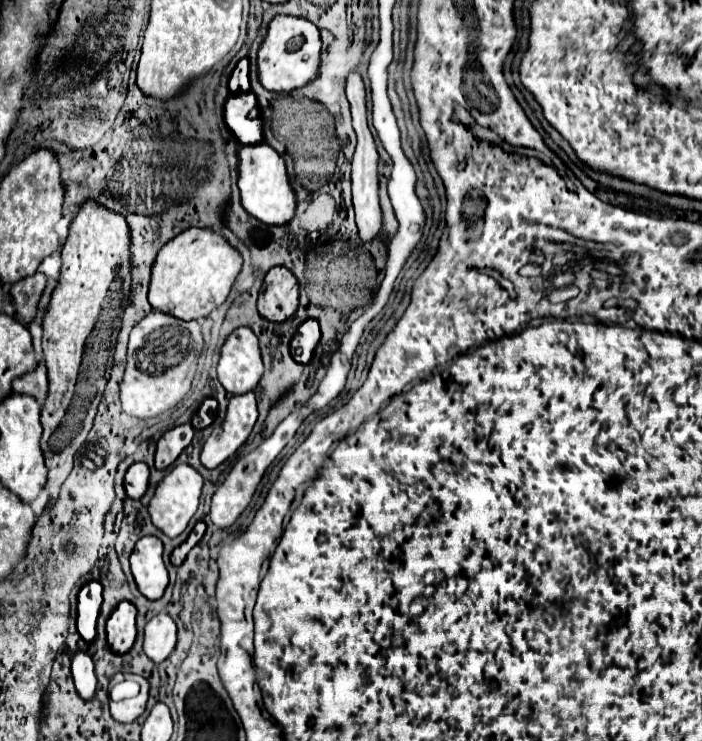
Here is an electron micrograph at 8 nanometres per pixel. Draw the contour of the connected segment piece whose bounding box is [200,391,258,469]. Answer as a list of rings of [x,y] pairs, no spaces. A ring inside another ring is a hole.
[[[250,391],[232,397],[222,427],[218,431],[212,431],[212,435],[204,441],[200,453],[202,465],[214,469],[220,463],[224,463],[228,457],[232,457],[246,443],[256,421],[258,421],[258,409],[256,409],[254,393]]]

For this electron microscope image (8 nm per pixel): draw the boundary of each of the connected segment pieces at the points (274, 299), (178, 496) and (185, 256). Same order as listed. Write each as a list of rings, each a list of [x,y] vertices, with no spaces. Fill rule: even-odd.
[[[272,267],[258,297],[258,313],[268,321],[282,323],[298,309],[298,295],[300,285],[294,273],[286,267]]]
[[[184,463],[184,465],[176,465],[176,467],[158,483],[156,493],[154,493],[152,501],[150,501],[148,511],[150,511],[152,523],[154,523],[162,533],[166,533],[168,537],[178,537],[178,535],[186,529],[188,521],[192,519],[192,515],[194,515],[196,509],[198,509],[198,501],[200,501],[202,487],[204,487],[204,479],[202,479],[202,475],[200,475],[194,467],[190,467],[190,465],[186,465],[186,463]]]
[[[200,227],[186,229],[160,249],[152,267],[148,301],[154,309],[174,315],[178,319],[202,319],[226,301],[240,269],[240,251],[232,247],[220,233]]]

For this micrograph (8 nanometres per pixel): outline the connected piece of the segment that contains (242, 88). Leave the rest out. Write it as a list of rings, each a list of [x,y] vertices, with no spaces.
[[[248,59],[238,61],[238,65],[230,77],[228,87],[232,93],[248,93],[252,89],[250,87],[250,63],[248,63]]]

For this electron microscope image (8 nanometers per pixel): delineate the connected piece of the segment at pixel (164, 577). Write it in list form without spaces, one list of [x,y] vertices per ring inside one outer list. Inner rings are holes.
[[[150,535],[142,537],[130,555],[130,567],[136,585],[148,599],[160,599],[168,587],[168,571],[162,561],[162,551],[162,541]]]

